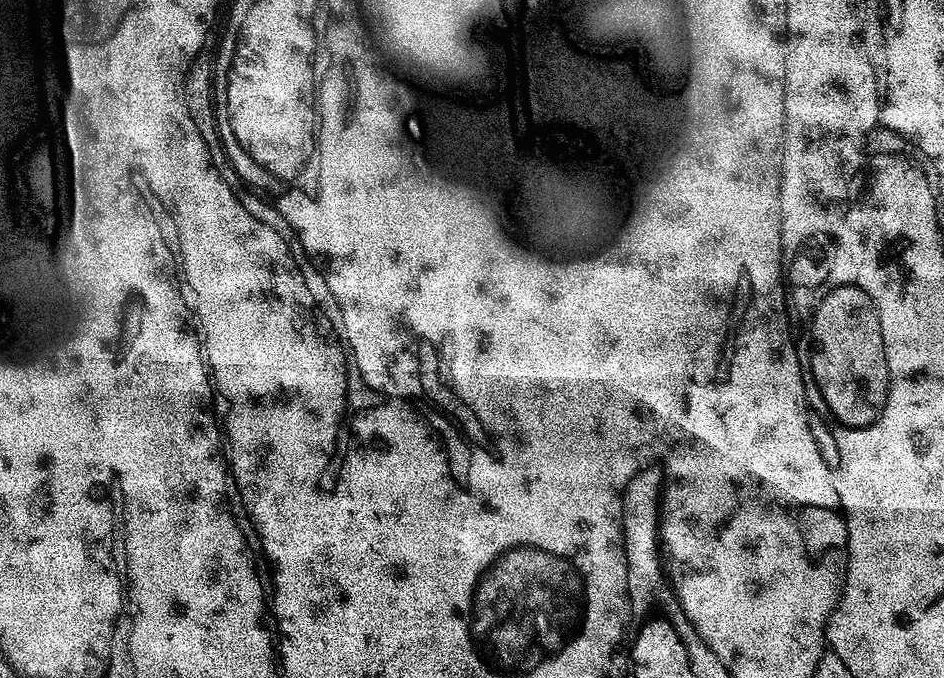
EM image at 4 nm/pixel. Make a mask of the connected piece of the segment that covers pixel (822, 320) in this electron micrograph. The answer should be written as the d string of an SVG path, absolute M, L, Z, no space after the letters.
M853 284L828 292L816 306L812 333L811 379L820 388L830 416L845 428L864 428L880 417L888 397L888 359L875 302Z

